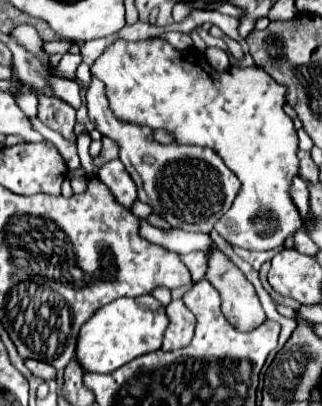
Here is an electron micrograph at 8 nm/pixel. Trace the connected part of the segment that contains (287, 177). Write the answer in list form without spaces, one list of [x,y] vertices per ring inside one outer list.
[[[149,39],[139,43],[117,41],[113,43],[91,67],[91,73],[103,79],[107,87],[107,99],[111,111],[129,123],[147,125],[151,129],[171,131],[177,143],[211,147],[225,165],[239,177],[241,191],[231,209],[215,223],[215,231],[233,247],[267,251],[281,247],[283,241],[295,231],[303,229],[301,215],[289,197],[289,185],[297,175],[297,131],[293,121],[285,115],[285,87],[275,83],[259,67],[231,67],[225,73],[217,73],[207,59],[193,47],[179,51],[165,39]]]

